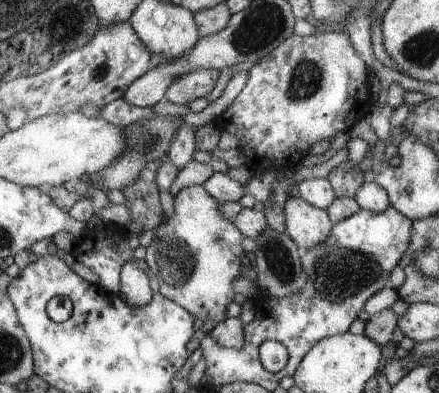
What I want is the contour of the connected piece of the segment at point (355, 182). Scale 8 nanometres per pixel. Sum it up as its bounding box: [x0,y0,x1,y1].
[327,161,364,199]

